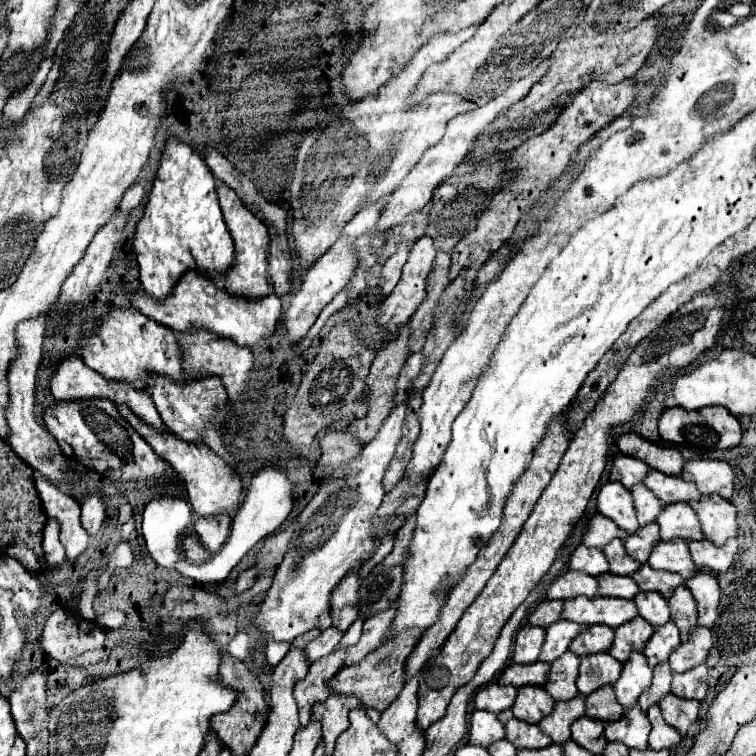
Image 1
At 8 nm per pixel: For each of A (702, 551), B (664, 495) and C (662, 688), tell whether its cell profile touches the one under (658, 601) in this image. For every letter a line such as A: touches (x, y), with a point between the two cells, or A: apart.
A: apart
B: apart
C: apart

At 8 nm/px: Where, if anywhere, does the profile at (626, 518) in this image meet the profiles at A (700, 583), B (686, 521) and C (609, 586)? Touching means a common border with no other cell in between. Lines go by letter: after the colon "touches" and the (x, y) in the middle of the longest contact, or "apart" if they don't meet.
A: apart
B: apart
C: apart

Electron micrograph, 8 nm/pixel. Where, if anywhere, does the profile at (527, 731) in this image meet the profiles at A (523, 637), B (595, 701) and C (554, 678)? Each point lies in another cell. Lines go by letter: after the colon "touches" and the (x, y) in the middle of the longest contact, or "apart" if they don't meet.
A: apart
B: apart
C: apart

